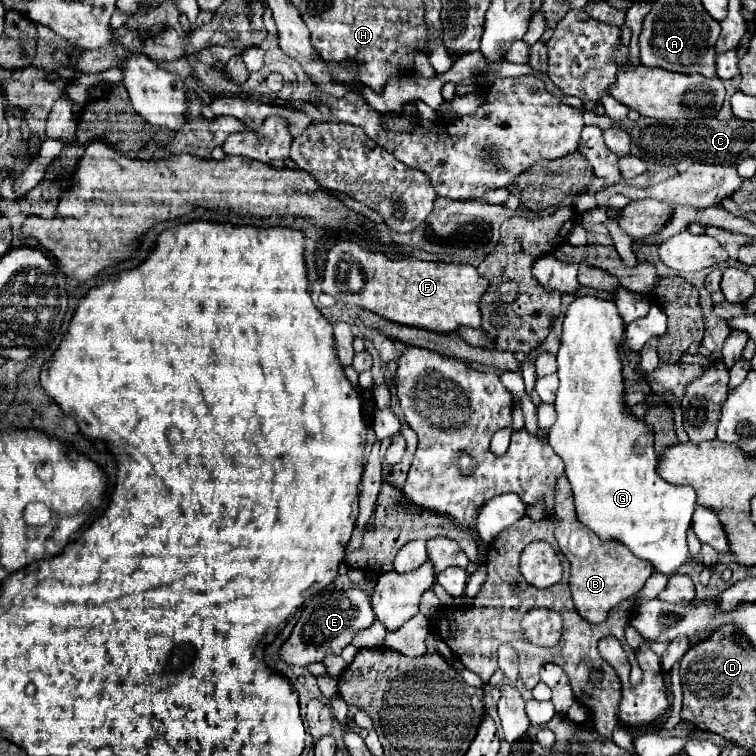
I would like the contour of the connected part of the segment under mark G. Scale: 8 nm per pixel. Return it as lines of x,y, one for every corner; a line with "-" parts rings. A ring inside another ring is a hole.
578,296
568,306
562,326
562,340
558,350
558,378
560,388
556,394
556,422
548,430
548,440
554,452
566,464
566,476
570,480
578,520
596,532
602,540
624,542
638,558
652,562
652,566
672,576
680,566
690,562
690,550
686,532
692,522
696,492
692,486
668,484
660,478
654,454
654,430
624,402
626,388
622,376
620,344
626,334
626,322
618,314
614,300
602,300
598,296

